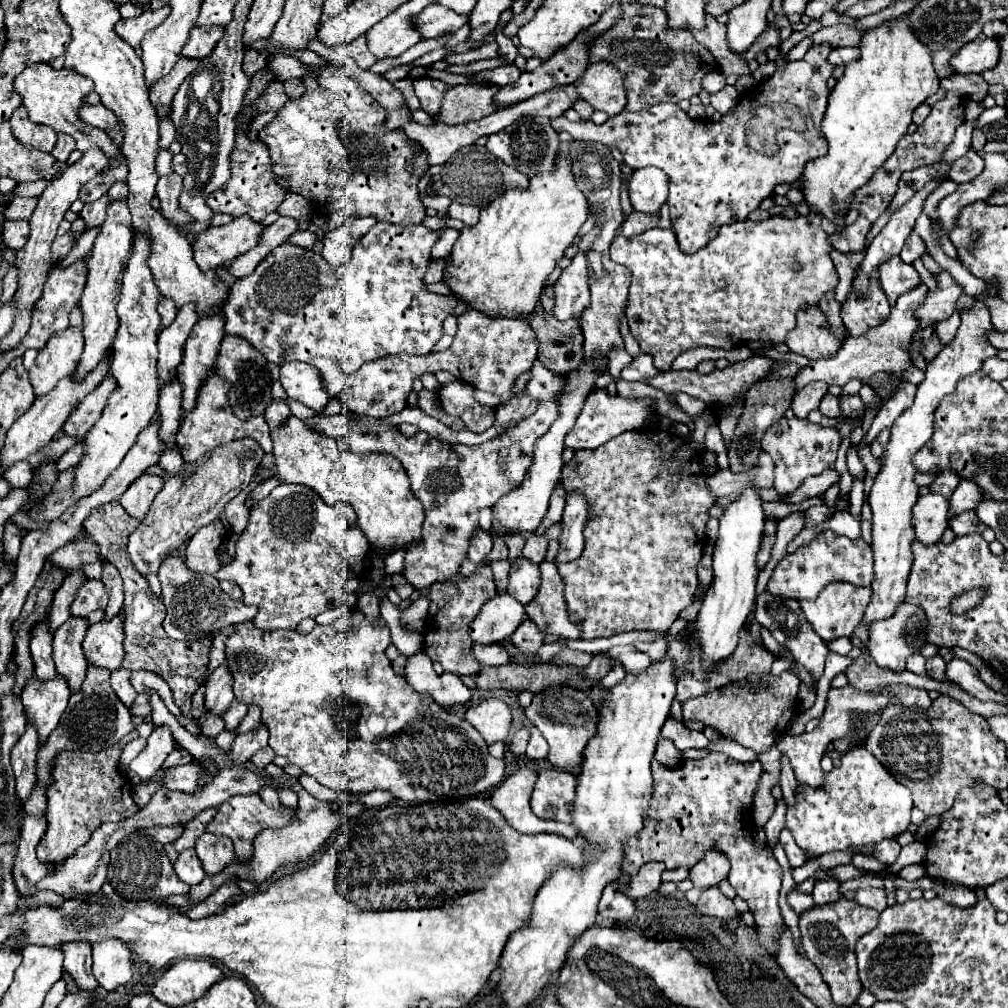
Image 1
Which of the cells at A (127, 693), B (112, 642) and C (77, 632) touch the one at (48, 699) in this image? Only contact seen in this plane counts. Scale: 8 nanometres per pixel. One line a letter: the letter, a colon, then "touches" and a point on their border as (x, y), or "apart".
A: apart
B: apart
C: touches (67, 681)

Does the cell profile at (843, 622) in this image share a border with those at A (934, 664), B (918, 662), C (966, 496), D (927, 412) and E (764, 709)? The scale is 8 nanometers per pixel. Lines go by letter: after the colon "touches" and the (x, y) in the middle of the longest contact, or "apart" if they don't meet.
A: apart
B: apart
C: apart
D: touches (864, 611)
E: apart

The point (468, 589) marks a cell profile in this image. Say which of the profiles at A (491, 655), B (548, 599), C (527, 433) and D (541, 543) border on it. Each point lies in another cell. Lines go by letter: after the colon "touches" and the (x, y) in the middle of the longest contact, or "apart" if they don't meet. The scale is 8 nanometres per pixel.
A: touches (473, 655)
B: apart
C: touches (443, 580)
D: apart

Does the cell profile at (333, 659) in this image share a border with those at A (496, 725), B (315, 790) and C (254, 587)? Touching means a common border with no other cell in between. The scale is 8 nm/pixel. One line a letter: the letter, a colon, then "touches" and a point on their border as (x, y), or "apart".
A: touches (477, 730)
B: touches (323, 784)
C: touches (271, 630)

